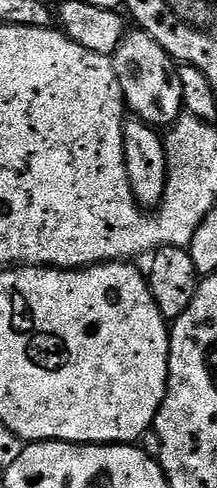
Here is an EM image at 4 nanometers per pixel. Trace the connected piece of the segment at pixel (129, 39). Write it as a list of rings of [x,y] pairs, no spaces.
[[[140,29],[128,33],[122,44],[116,48],[113,61],[117,80],[121,84],[123,101],[134,117],[156,128],[171,126],[175,121],[176,125],[180,121],[185,107],[181,96],[179,66],[175,59],[167,55],[165,48],[161,48],[161,44],[153,40],[153,36]]]

